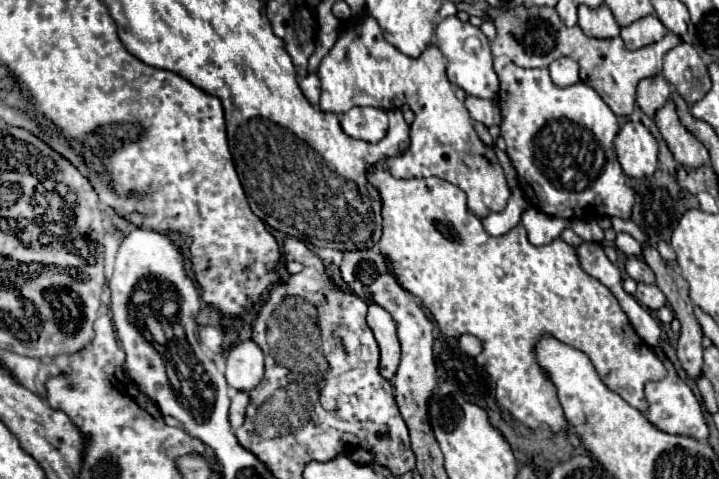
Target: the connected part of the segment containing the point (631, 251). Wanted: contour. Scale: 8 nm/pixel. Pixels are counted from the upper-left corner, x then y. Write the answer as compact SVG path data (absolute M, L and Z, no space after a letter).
M620 233L620 235L616 237L614 245L616 245L620 251L624 251L626 255L642 255L640 243L638 243L636 239L632 239L630 235L626 235L626 233Z

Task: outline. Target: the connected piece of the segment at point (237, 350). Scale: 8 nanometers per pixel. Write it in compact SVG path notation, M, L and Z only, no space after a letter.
M256 341L236 343L226 357L226 381L238 391L252 391L264 375L264 355Z

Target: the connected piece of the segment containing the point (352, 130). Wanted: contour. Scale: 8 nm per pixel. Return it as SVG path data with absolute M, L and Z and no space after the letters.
M352 107L340 115L342 131L350 137L378 143L388 131L388 115L384 109L374 107Z

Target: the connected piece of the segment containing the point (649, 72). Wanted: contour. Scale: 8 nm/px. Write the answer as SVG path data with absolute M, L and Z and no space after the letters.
M516 7L512 11L504 9L486 9L494 19L498 29L498 37L492 43L494 55L510 57L518 67L548 67L554 59L566 55L578 61L580 65L580 81L590 85L606 105L618 117L630 117L636 107L636 85L646 77L656 77L662 73L662 57L674 49L674 45L682 43L682 37L668 33L662 41L646 45L638 51L630 51L624 47L620 37L614 39L594 39L586 37L578 25L566 27L562 25L556 9L552 7Z

